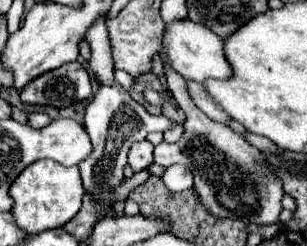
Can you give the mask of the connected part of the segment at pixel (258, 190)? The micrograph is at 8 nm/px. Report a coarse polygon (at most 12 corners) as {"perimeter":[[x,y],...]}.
{"perimeter":[[160,51],[186,113],[182,139],[154,149],[184,163],[220,219],[274,225],[282,183],[266,155],[208,119]]}

